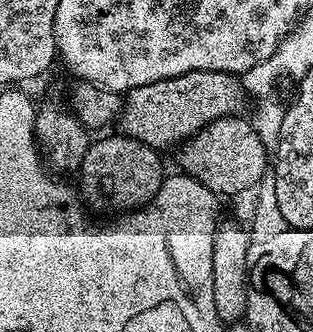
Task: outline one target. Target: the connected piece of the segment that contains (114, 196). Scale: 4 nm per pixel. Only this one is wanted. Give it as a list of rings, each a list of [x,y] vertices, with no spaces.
[[[103,135],[100,139],[92,140],[89,151],[85,155],[85,159],[79,164],[77,173],[79,177],[78,192],[81,194],[82,200],[85,202],[88,210],[107,209],[110,205],[116,205],[117,208],[123,209],[119,211],[135,211],[140,207],[146,207],[151,204],[154,197],[160,196],[163,185],[163,161],[156,150],[150,149],[145,143],[141,143],[132,137],[124,137],[122,135],[114,135],[115,137],[107,137],[111,135]]]

